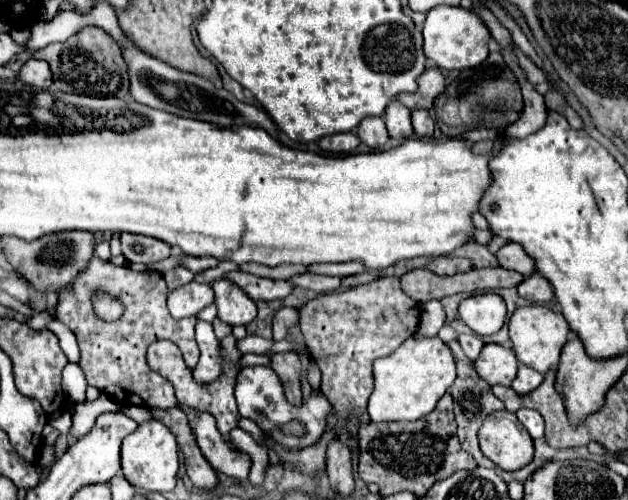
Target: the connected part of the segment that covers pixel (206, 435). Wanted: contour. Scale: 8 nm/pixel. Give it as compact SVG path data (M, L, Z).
M207 411L197 413L197 423L193 427L193 435L195 435L195 441L197 441L203 457L209 461L209 465L217 473L225 473L233 479L247 481L249 469L251 469L251 457L225 443L223 435L219 433L219 429L215 425L215 417L211 417L211 413L207 413Z

